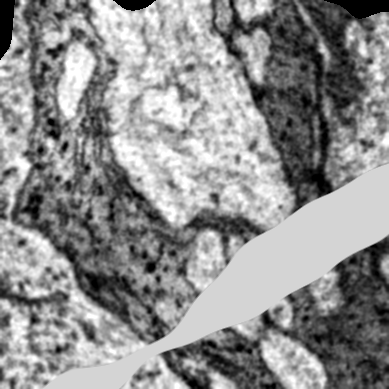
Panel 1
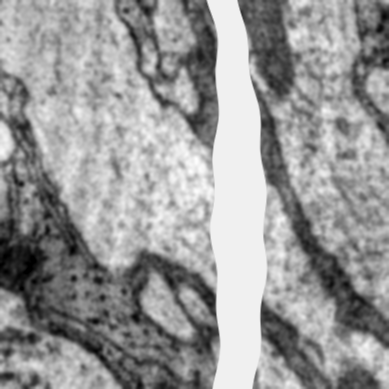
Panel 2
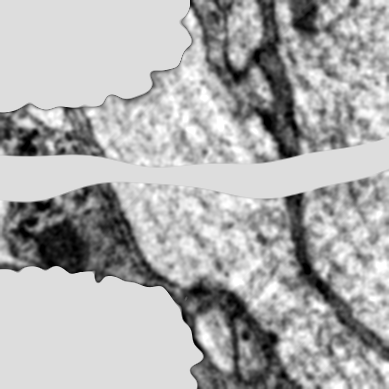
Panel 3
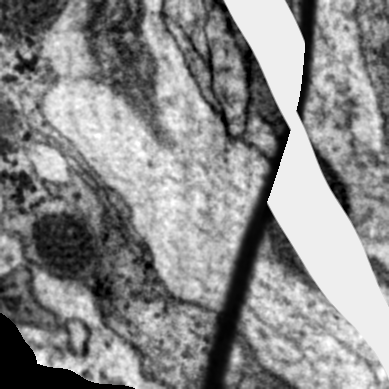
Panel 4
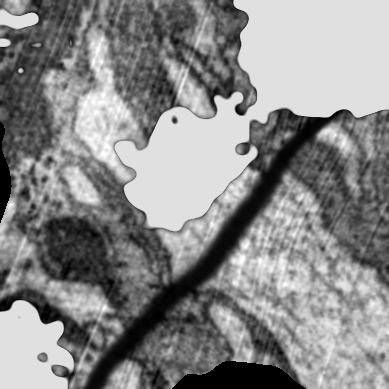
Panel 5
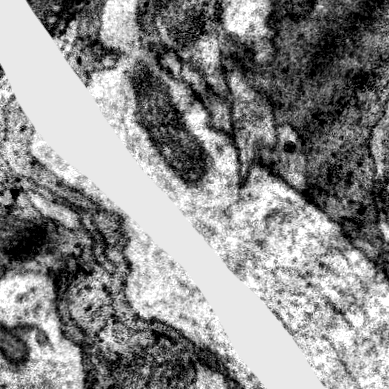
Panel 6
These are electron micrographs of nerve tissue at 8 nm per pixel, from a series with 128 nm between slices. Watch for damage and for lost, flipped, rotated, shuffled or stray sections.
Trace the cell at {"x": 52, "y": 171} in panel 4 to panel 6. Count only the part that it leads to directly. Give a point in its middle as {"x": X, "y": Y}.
{"x": 61, "y": 214}

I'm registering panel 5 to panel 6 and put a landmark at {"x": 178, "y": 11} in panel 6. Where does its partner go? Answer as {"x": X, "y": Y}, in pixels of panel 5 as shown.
{"x": 179, "y": 27}

